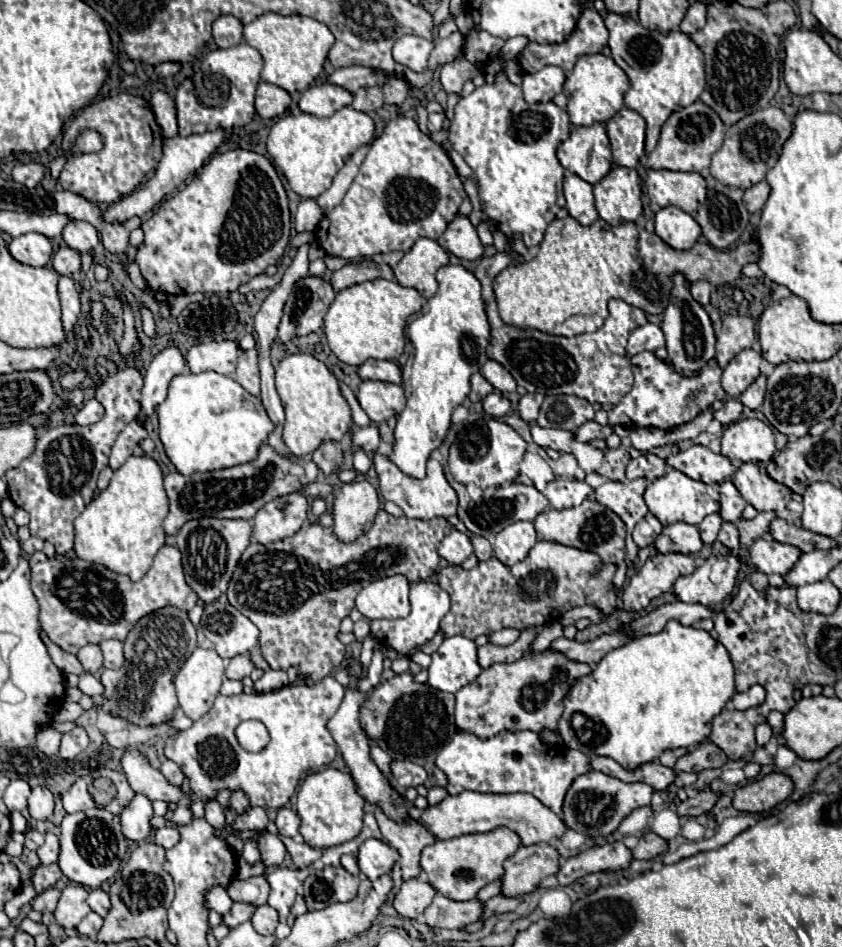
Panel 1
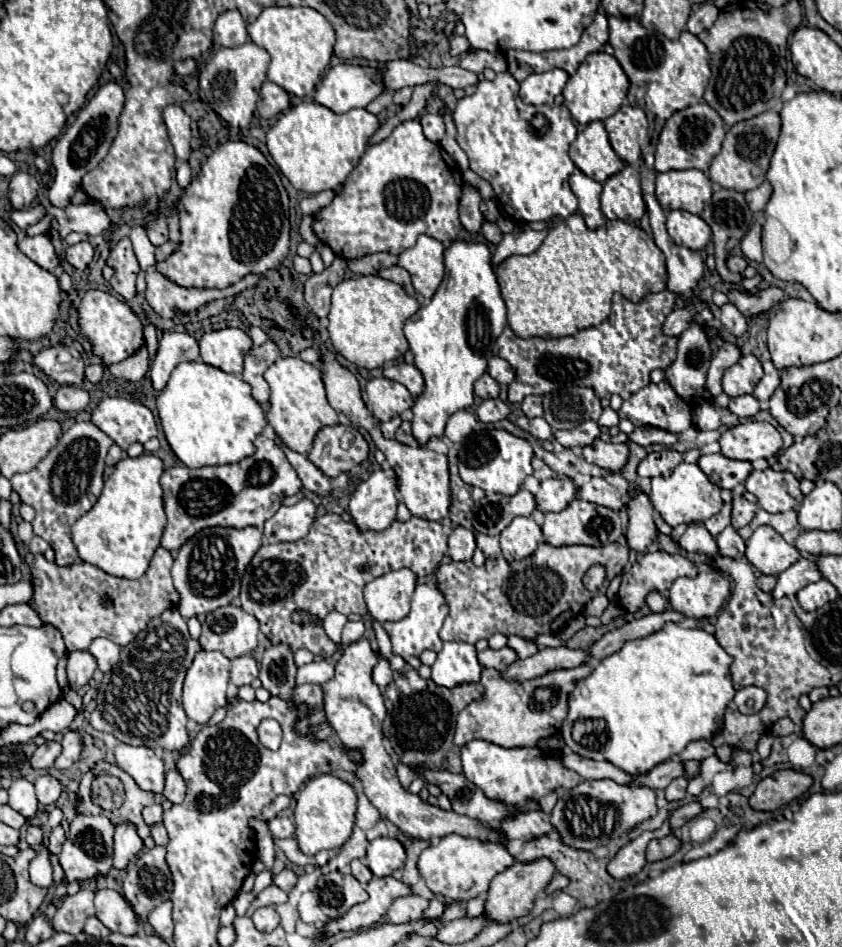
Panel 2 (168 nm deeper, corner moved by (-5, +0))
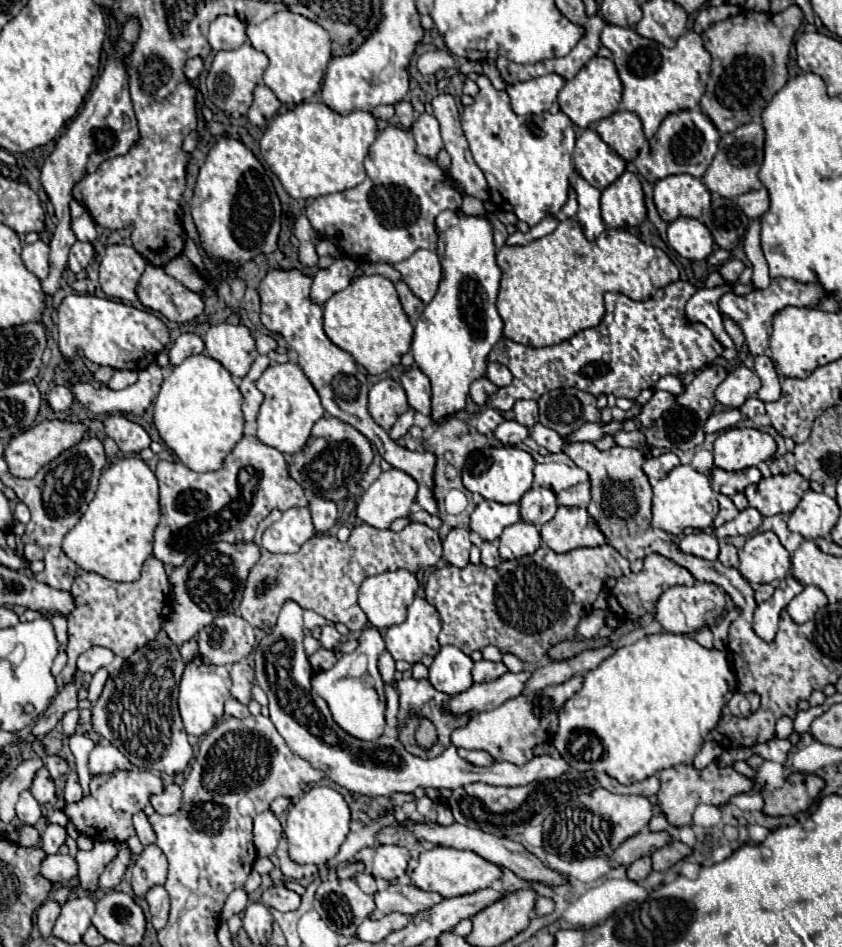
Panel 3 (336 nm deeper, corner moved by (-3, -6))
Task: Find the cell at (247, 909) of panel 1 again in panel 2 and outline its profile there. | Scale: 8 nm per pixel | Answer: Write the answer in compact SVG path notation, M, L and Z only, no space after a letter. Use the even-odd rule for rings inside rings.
M268 886L266 890L262 890L258 896L256 896L256 900L250 904L250 908L248 908L248 912L246 912L246 916L252 916L252 912L254 912L254 908L258 906L276 906L276 904L282 904L282 902L286 902L286 892L284 890L280 890L278 886Z

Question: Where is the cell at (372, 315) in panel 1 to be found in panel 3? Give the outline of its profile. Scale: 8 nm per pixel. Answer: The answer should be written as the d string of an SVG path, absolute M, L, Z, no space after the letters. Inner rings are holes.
M356 276L348 288L344 288L344 290L336 292L332 298L328 298L322 308L324 308L324 332L326 332L326 336L336 346L340 346L348 354L352 354L354 360L368 370L368 374L386 372L390 366L400 364L402 354L406 354L410 350L414 328L402 310L402 304L398 300L398 292L396 292L394 284L384 276Z

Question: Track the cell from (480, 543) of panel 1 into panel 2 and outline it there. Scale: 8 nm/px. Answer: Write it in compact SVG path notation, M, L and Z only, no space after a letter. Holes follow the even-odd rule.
M476 534L476 544L484 552L486 558L494 558L500 554L500 542L498 536L488 536L488 534Z

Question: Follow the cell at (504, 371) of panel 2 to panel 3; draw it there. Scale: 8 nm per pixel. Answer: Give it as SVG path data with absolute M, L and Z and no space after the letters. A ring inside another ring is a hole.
M488 364L488 372L486 372L486 378L490 380L490 382L494 382L498 388L502 388L502 386L508 386L510 382L512 382L512 374L510 374L510 370L506 368L506 366L502 366L502 364Z

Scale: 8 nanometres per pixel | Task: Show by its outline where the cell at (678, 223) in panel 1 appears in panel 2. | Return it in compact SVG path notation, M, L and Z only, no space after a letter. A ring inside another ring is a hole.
M672 210L668 214L666 228L670 238L678 246L686 246L690 250L702 250L712 236L710 226L700 216L694 216L684 210Z

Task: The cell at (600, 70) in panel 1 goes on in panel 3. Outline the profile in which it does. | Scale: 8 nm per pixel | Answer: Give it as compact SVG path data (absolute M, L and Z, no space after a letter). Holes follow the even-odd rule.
M594 56L572 80L566 80L564 88L558 92L560 110L580 128L588 128L600 122L602 118L614 114L620 106L620 98L622 98L622 82L618 78L616 66L610 58L600 56Z

